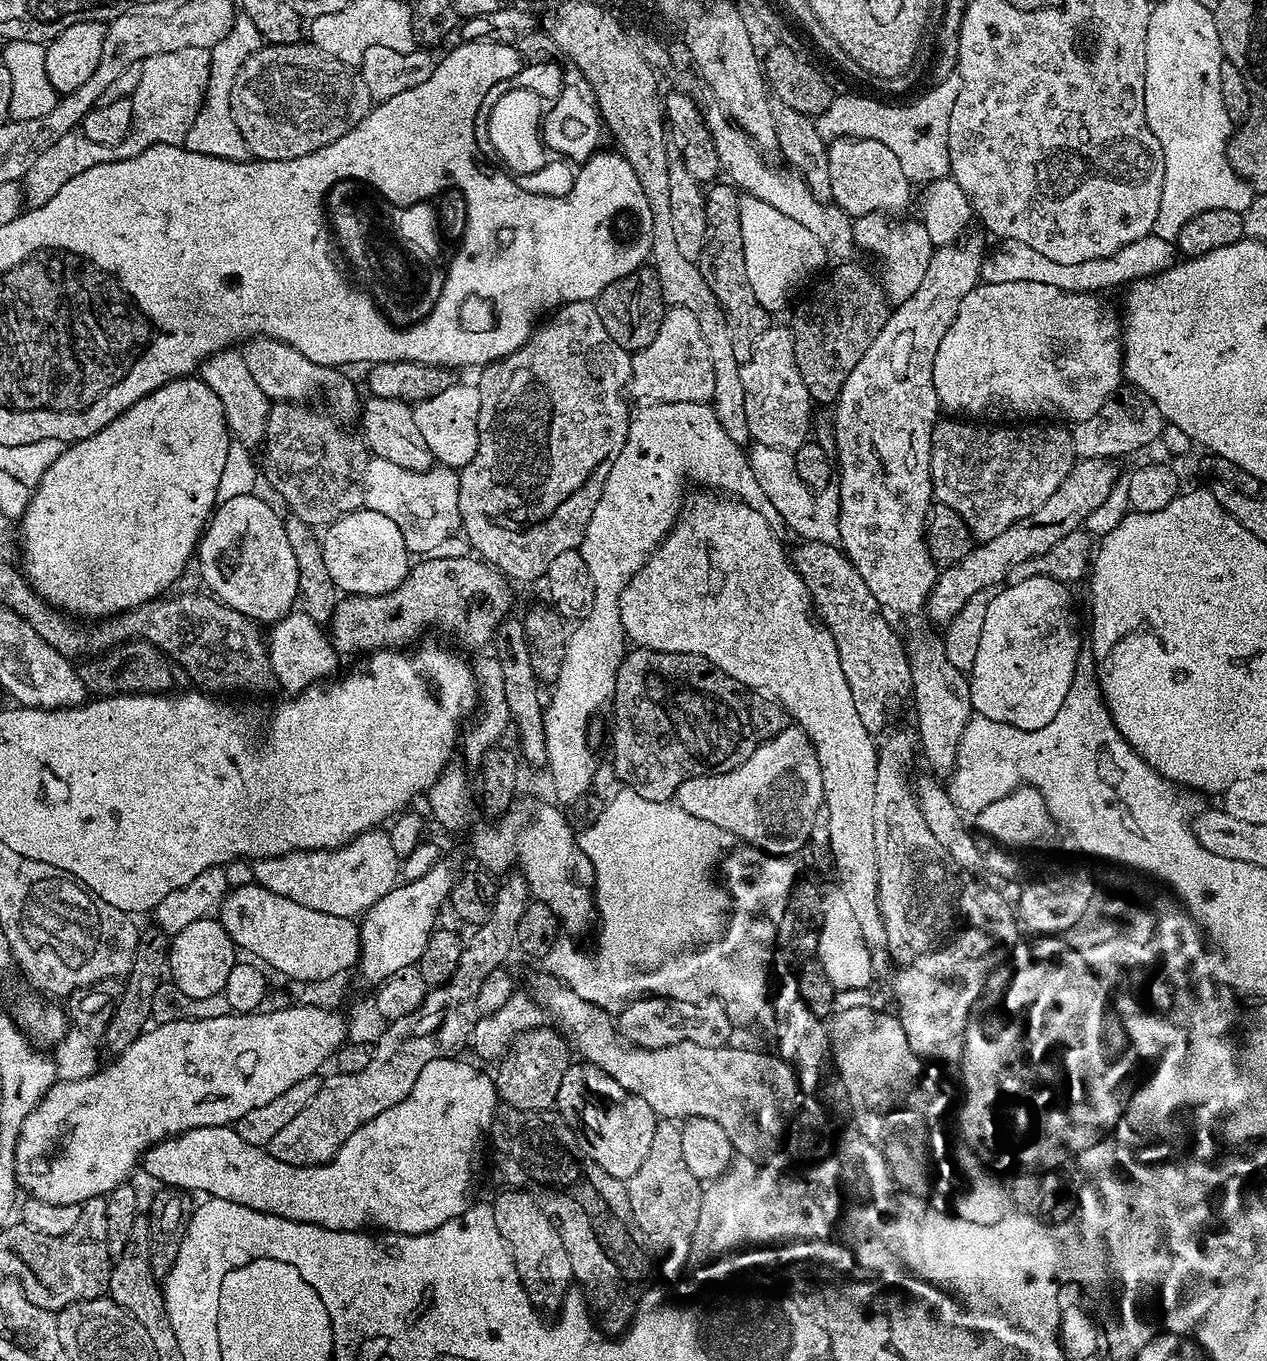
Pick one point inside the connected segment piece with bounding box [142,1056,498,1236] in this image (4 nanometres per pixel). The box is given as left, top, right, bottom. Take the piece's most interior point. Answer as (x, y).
(408, 1171)

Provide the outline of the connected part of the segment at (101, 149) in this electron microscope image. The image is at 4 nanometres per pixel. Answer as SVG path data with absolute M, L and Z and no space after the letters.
M187 48L186 50L170 50L166 54L154 54L143 60L139 65L142 70L142 78L138 78L138 86L132 91L130 97L132 101L132 125L126 134L126 138L122 138L122 142L118 142L112 148L102 146L98 142L90 142L90 138L86 138L83 131L80 130L73 130L66 133L62 138L58 138L58 142L50 145L40 155L38 162L34 162L34 166L24 177L22 181L23 203L28 208L37 208L46 202L50 202L50 198L54 198L54 194L58 194L58 190L62 186L66 186L66 182L70 182L70 178L82 174L82 170L90 170L90 166L98 166L102 162L125 160L131 156L137 156L142 154L142 150L146 150L155 144L183 145L187 131L193 125L194 118L197 117L199 108L203 104L210 75L210 58L211 54L207 48Z

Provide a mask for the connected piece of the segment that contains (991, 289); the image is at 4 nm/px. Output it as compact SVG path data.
M981 282L974 290L970 290L970 294L966 294L966 298L962 298L962 306L958 306L958 314L954 314L954 322L950 322L950 330L946 330L946 338L942 338L938 354L934 354L934 390L940 399L941 409L948 414L980 418L983 412L1017 412L1020 416L1028 416L1039 408L1053 408L1071 422L1079 422L1090 418L1090 414L1097 412L1105 400L1111 400L1117 395L1116 387L1122 384L1124 371L1121 336L1122 324L1117 313L1115 316L1092 292L1067 292L1058 290L1058 286L1045 286L1042 282Z

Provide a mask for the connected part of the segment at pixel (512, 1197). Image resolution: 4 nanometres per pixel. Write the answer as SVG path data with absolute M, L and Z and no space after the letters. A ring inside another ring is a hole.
M519 1190L503 1191L497 1194L496 1200L491 1201L491 1205L494 1222L498 1222L498 1230L506 1242L508 1253L512 1255L518 1278L537 1309L559 1309L574 1280L570 1254L566 1254L566 1246L562 1246L562 1238L552 1219L540 1209L538 1202L534 1202L530 1193Z

